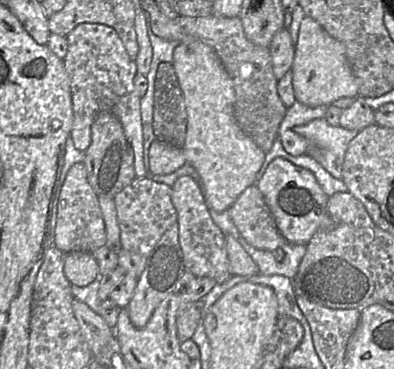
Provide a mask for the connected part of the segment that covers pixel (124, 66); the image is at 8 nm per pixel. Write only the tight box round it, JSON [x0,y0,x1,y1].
[63,23,148,178]

